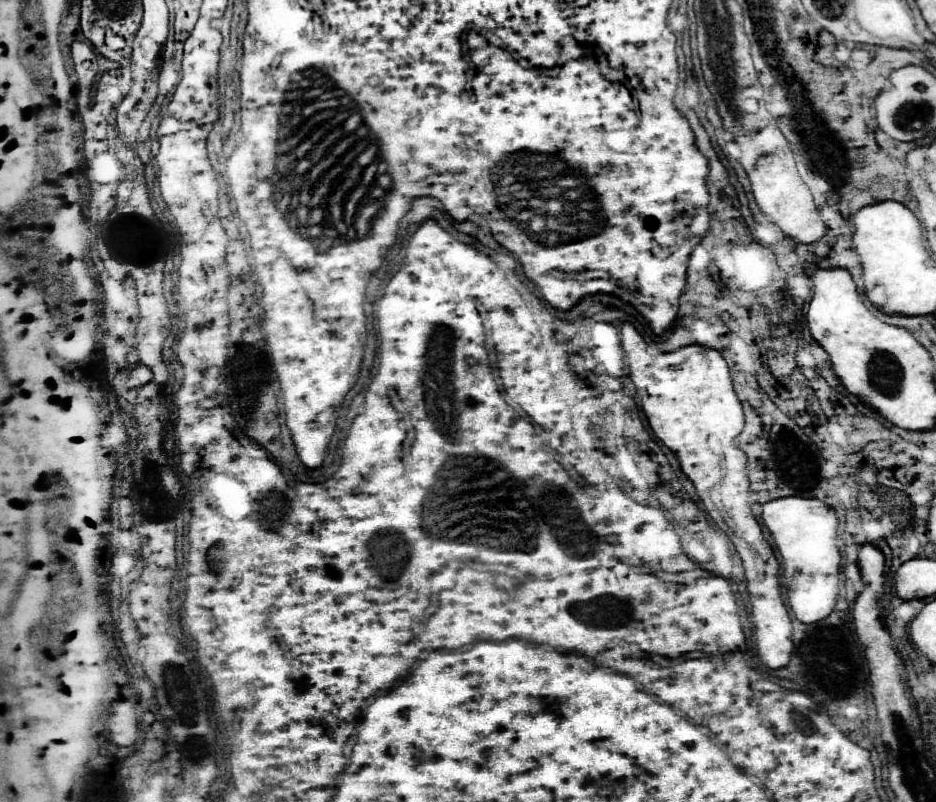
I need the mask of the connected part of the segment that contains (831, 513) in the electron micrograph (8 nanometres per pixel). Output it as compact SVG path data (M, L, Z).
M787 496L771 500L761 512L763 524L769 528L777 550L783 558L783 576L789 596L789 606L797 620L813 624L827 618L839 596L839 564L841 554L837 548L837 516L835 510L815 498Z

